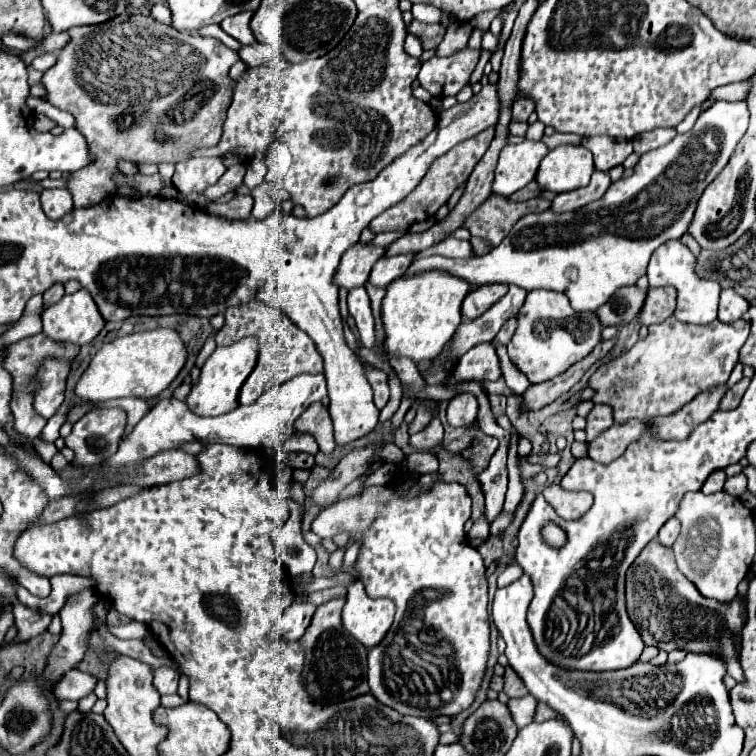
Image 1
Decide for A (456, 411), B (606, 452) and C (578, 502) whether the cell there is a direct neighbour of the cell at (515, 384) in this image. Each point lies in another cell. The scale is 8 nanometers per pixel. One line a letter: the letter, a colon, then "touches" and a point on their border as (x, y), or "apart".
A: apart
B: apart
C: apart

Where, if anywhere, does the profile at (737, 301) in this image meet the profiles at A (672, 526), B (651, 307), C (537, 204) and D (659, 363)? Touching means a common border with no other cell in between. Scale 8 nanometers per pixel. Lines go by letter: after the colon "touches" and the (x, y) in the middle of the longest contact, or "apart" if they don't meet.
A: apart
B: apart
C: apart
D: touches (729, 322)

